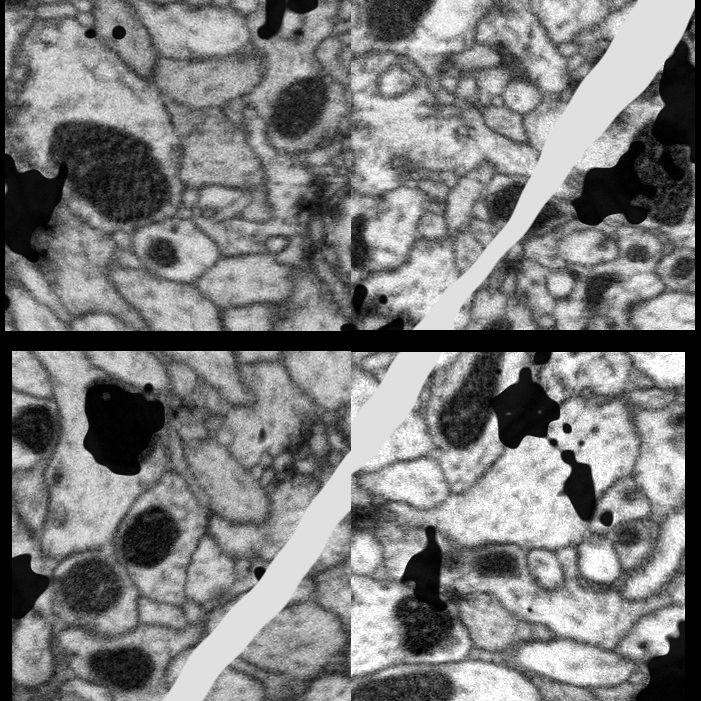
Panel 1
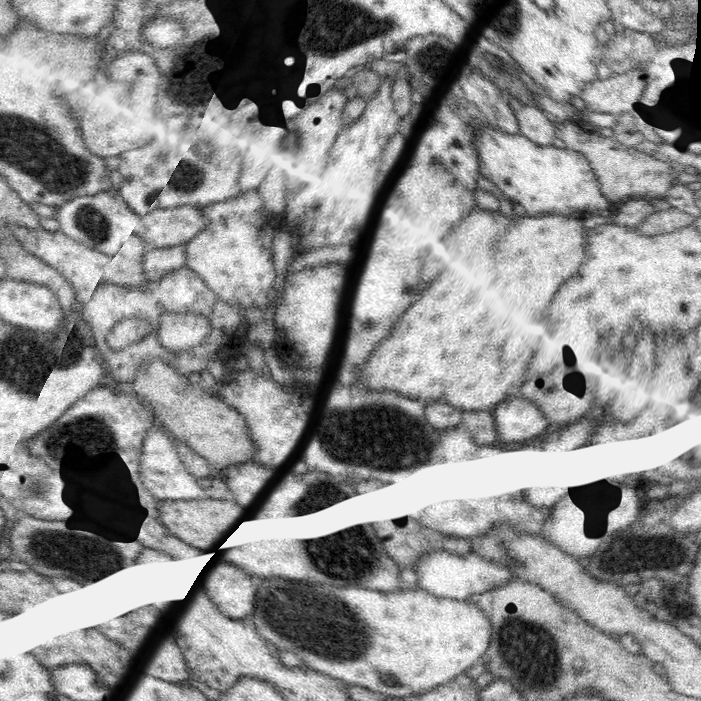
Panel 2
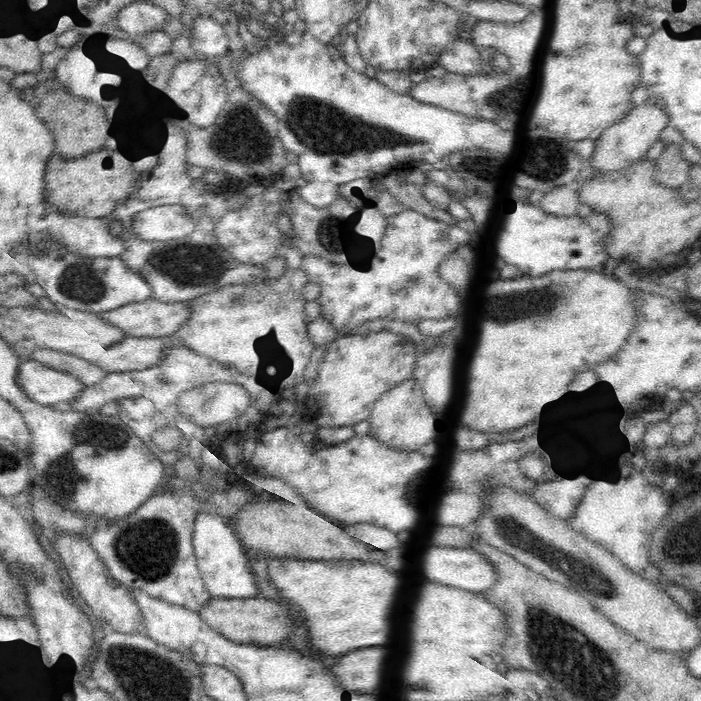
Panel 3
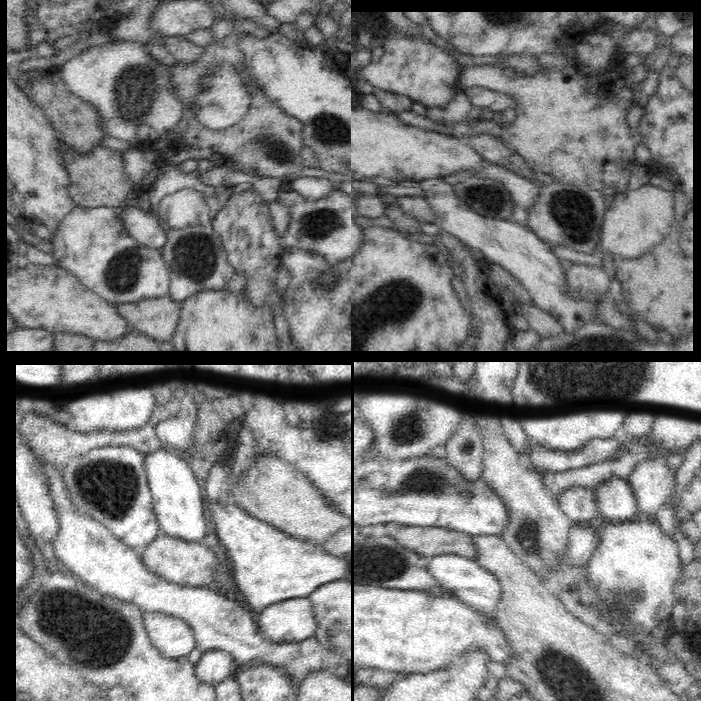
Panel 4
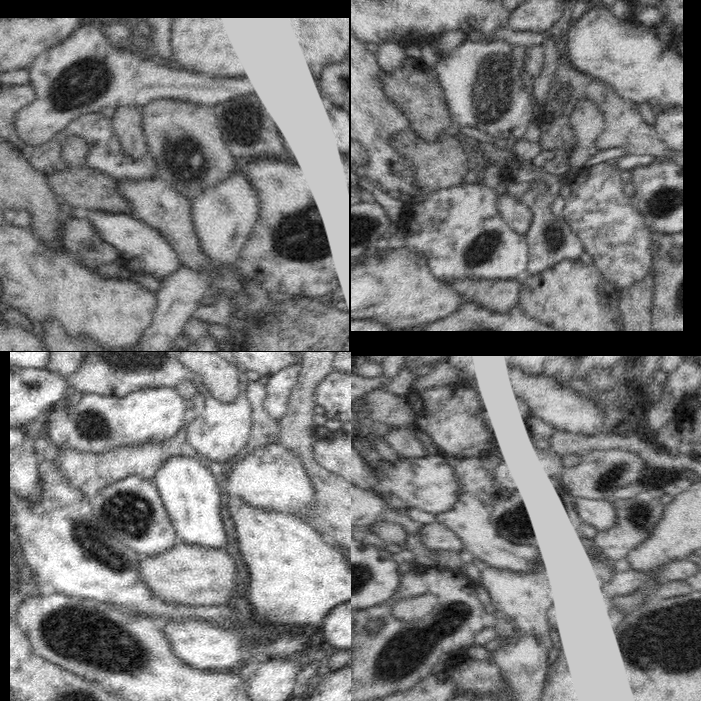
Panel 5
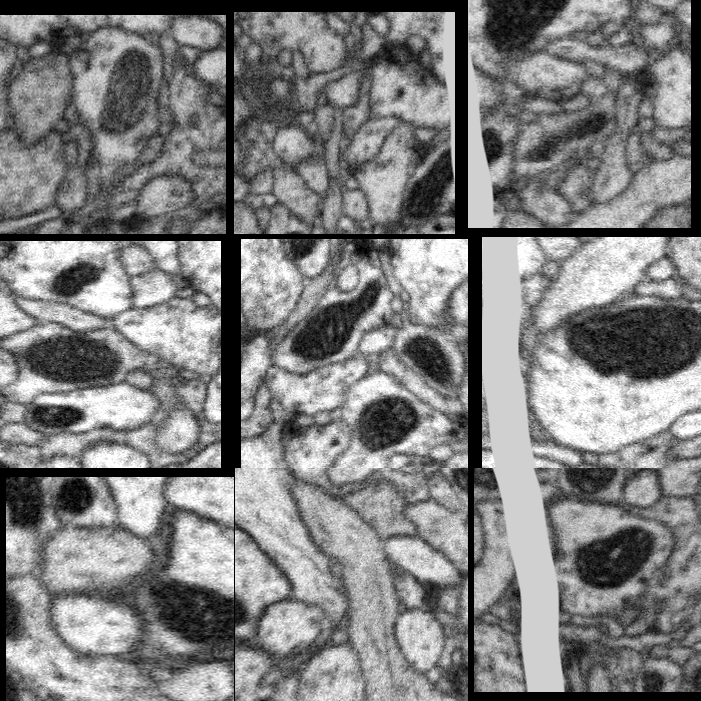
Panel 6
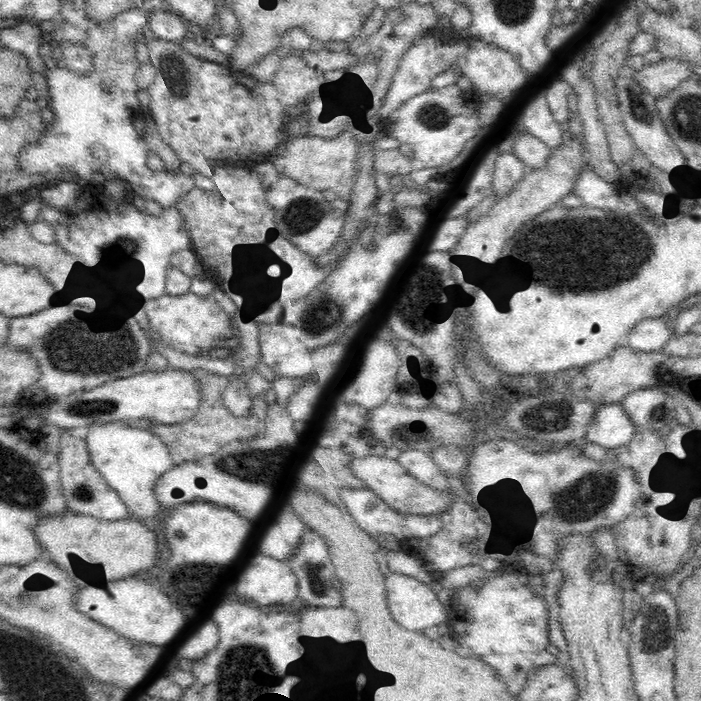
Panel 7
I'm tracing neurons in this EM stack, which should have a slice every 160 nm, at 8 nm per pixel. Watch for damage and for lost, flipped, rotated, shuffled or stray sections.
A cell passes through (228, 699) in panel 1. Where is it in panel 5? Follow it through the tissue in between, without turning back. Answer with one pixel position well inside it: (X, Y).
(206, 648)

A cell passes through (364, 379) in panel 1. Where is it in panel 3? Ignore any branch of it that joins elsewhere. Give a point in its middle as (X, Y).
(357, 369)

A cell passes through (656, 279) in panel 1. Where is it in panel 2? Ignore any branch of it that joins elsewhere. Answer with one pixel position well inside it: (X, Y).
(439, 170)

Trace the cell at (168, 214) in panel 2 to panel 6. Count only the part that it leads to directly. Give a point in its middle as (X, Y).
(48, 311)

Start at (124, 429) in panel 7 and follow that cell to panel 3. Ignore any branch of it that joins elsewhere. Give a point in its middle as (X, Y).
(222, 562)

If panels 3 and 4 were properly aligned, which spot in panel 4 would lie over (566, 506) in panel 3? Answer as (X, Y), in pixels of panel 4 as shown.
(596, 546)

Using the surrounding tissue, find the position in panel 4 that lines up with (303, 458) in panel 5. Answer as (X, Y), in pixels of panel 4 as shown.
(279, 465)

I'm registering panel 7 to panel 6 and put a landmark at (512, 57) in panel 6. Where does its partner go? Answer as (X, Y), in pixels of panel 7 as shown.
(519, 26)

